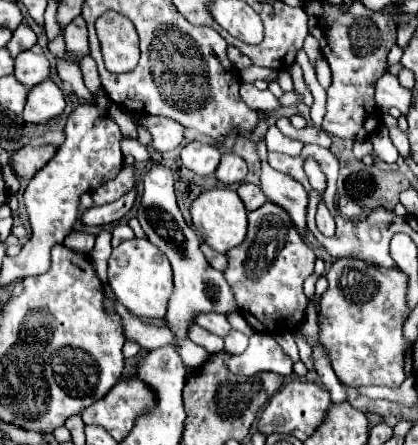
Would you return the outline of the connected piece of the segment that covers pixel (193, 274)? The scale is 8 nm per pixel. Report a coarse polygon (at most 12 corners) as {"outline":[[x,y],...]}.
{"outline":[[145,174],[137,220],[169,258],[175,336],[201,312],[237,310],[185,224],[173,174]]}

